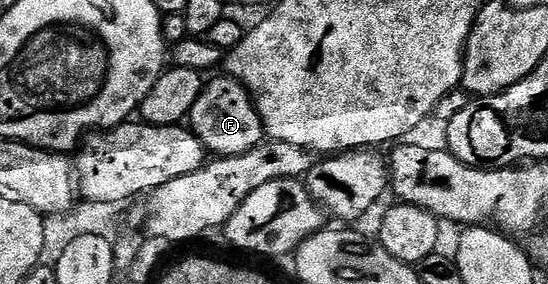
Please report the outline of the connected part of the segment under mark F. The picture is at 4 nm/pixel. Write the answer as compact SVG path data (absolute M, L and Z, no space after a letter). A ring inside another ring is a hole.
M222 77L204 86L189 116L189 129L203 142L212 156L244 155L264 142L265 132L261 117L255 111L251 94L238 79Z

